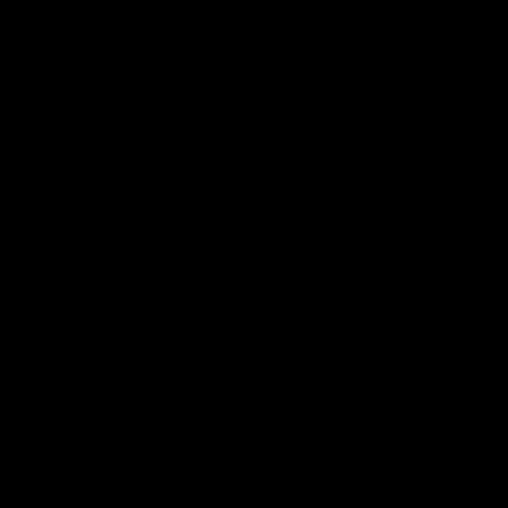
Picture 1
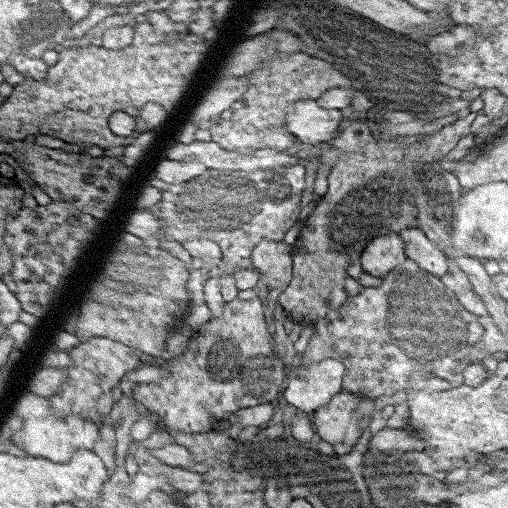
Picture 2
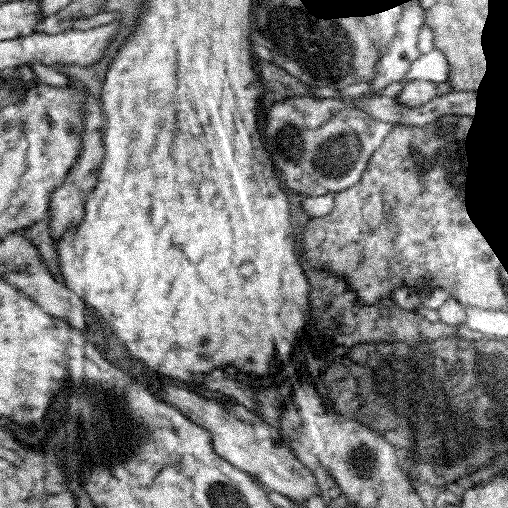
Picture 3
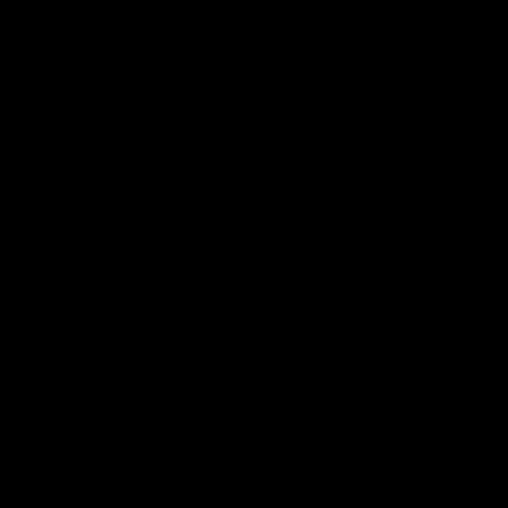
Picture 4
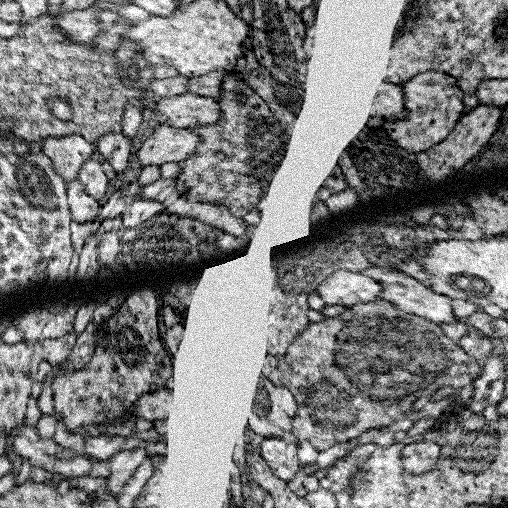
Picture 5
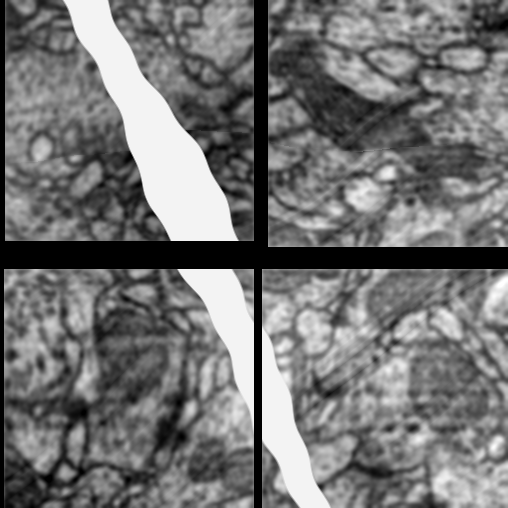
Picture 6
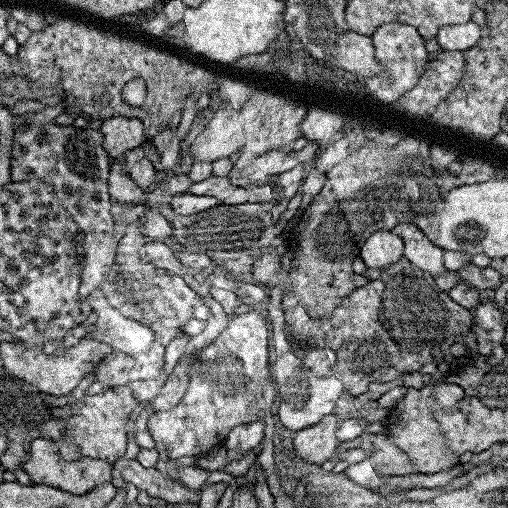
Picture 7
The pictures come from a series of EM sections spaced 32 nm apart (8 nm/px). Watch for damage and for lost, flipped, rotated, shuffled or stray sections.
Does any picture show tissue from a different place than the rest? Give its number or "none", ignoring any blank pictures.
3

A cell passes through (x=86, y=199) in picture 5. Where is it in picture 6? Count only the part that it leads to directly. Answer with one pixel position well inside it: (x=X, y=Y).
(x=104, y=231)

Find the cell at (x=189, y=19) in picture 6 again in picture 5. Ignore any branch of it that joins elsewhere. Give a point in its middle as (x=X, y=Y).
(x=158, y=3)

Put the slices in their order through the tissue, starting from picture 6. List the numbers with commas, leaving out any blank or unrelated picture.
6, 2, 7, 5

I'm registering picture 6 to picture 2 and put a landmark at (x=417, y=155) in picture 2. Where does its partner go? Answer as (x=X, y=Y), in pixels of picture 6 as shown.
(x=467, y=216)

